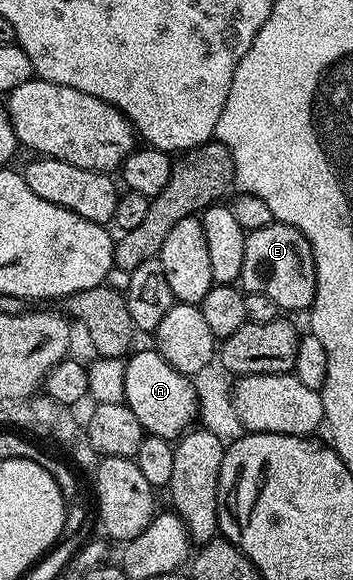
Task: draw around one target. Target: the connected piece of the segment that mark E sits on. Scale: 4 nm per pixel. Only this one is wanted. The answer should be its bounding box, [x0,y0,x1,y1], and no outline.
[239,221,315,312]

